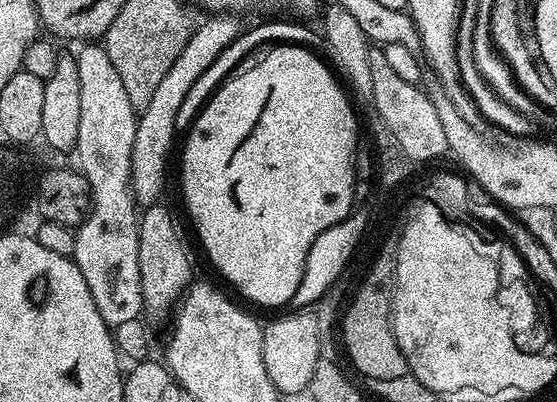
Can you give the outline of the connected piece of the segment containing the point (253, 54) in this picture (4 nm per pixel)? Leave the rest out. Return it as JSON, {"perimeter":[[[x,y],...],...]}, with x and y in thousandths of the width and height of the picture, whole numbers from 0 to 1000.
{"perimeter":[[[478,52],[472,62],[460,65],[458,72],[447,72],[429,82],[427,95],[388,147],[388,157],[381,157],[381,167],[373,167],[373,177],[366,177],[366,187],[359,187],[359,197],[352,197],[352,206],[345,206],[345,226],[338,226],[338,236],[330,236],[330,256],[323,256],[323,276],[316,286],[312,308],[314,323],[339,323],[341,313],[348,308],[350,291],[363,279],[363,264],[382,241],[393,211],[400,201],[411,201],[418,184],[449,172],[460,157],[467,157],[467,147],[474,147],[474,137],[512,112],[540,112],[542,119],[558,127],[573,119],[571,102],[575,112],[575,92],[569,80],[564,85],[553,65],[533,62],[528,52]]]}

